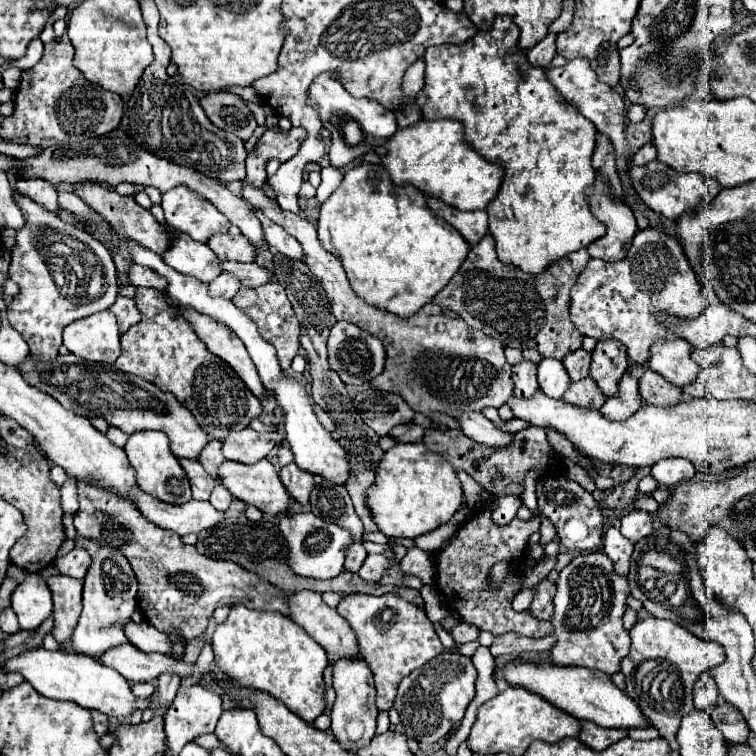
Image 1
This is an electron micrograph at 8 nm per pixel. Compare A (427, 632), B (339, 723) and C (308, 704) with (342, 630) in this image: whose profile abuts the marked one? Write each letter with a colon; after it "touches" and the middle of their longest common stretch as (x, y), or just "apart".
A: touches (351, 630)
B: touches (349, 658)
C: touches (310, 636)

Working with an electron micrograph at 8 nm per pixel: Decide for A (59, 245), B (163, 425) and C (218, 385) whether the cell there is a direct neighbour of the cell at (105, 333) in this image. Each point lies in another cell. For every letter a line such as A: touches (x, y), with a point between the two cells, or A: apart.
A: touches (79, 319)
B: touches (90, 360)
C: touches (120, 349)

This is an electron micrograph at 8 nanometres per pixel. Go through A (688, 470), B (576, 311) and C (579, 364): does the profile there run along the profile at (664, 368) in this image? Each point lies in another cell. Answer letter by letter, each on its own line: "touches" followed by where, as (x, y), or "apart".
A: apart
B: touches (656, 342)
C: apart

